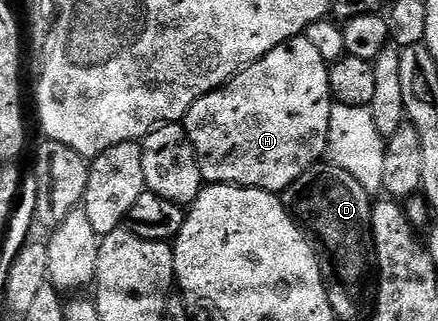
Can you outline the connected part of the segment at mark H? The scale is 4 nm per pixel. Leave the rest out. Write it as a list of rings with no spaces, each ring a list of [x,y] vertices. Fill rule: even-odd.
[[[306,35],[290,39],[287,43],[282,43],[277,49],[265,53],[255,63],[248,63],[239,74],[227,80],[223,86],[215,91],[205,93],[192,105],[189,116],[189,134],[202,162],[215,170],[214,178],[219,181],[242,181],[247,185],[262,185],[268,189],[280,189],[279,187],[290,188],[297,180],[308,171],[313,164],[320,162],[324,158],[323,154],[328,154],[331,141],[331,108],[333,106],[333,92],[331,89],[330,64],[323,57],[321,51],[317,49],[315,43]]]

